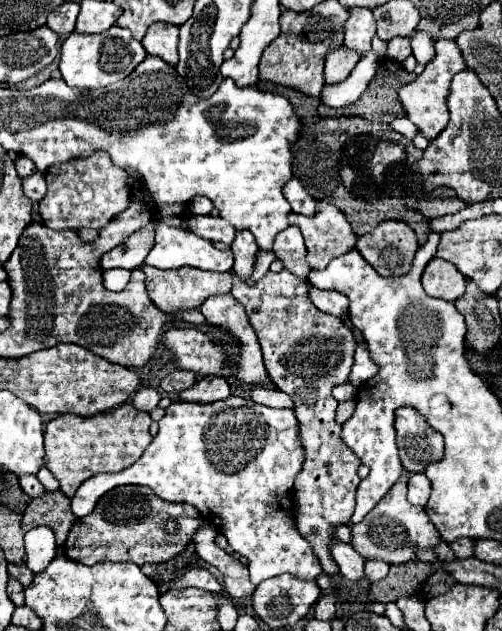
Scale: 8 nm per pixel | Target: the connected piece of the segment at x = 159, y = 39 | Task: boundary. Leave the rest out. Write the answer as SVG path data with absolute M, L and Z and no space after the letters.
M156 22L148 28L142 46L148 54L166 60L170 66L178 62L178 26Z

